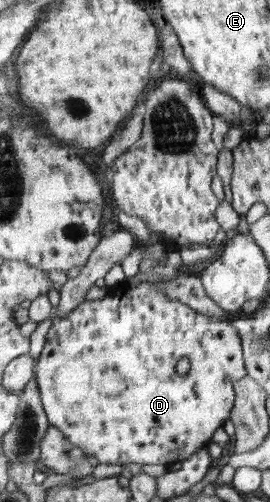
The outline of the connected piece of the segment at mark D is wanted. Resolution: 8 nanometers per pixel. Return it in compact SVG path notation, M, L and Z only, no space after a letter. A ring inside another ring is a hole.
M144 281L138 285L128 287L123 282L112 288L112 292L105 298L96 301L83 301L69 316L56 318L45 336L45 344L38 357L36 379L45 407L50 426L55 426L65 433L65 438L81 448L87 455L92 455L99 464L163 464L171 466L177 462L185 462L204 449L213 434L222 428L236 405L236 389L234 384L248 375L244 359L244 346L237 329L231 321L221 318L213 318L197 312L188 304L167 296L155 283ZM182 358L189 360L188 374L181 375L177 365Z

